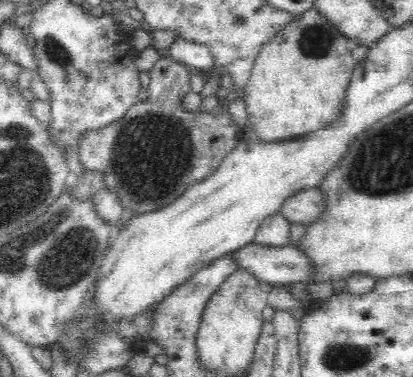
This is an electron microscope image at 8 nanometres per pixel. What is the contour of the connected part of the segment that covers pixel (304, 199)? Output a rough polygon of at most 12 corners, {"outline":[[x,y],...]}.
{"outline":[[304,189],[288,197],[280,213],[309,227],[326,210],[327,196]]}

